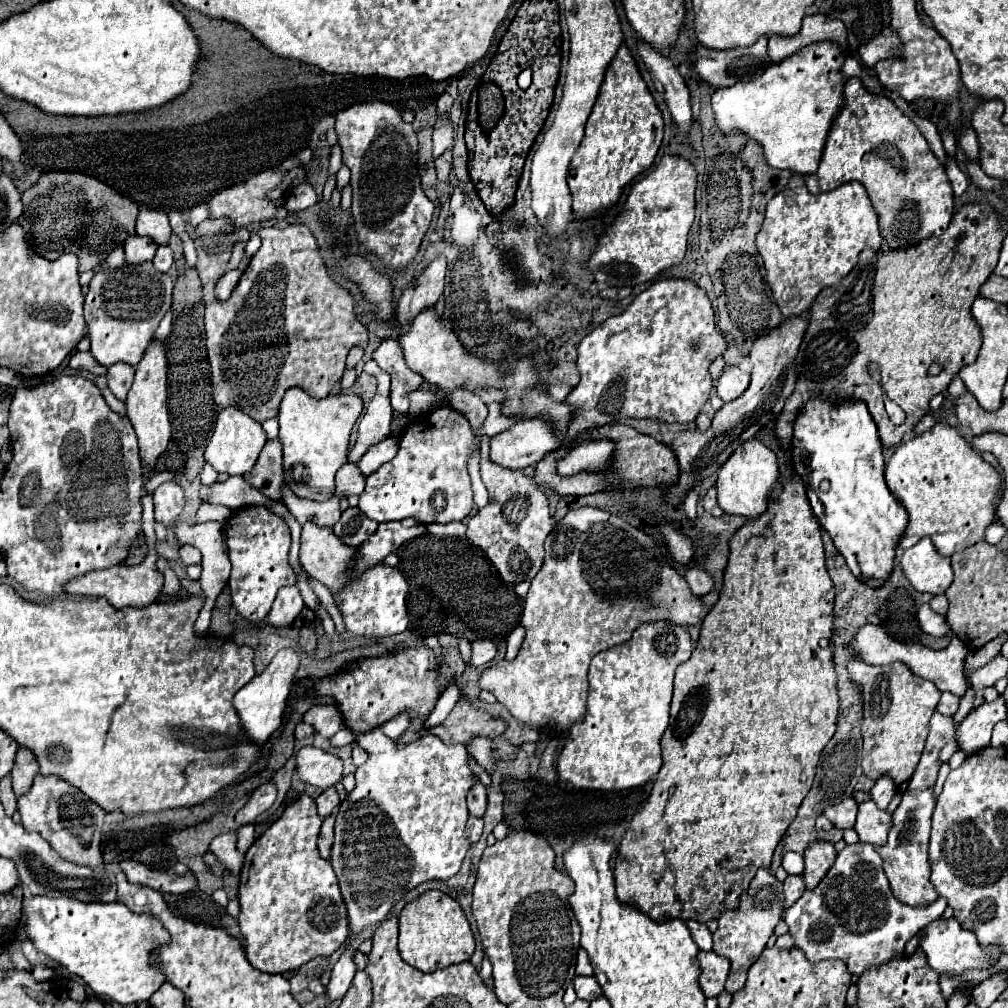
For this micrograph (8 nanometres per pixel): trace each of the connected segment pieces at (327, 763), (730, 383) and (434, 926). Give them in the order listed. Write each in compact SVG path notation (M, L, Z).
M303 746L301 750L295 752L295 774L305 784L317 788L329 788L341 780L343 764L337 756L321 748Z
M725 366L721 376L715 382L715 392L723 402L739 398L749 384L749 374L741 372L737 366Z
M429 890L409 902L399 914L399 954L421 972L435 972L471 958L475 950L473 932L461 906L447 894Z

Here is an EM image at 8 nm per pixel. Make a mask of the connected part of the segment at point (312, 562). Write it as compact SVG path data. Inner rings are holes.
M311 520L303 524L299 560L309 576L323 582L333 596L347 580L353 580L353 576L349 576L353 548L335 538L331 528L317 526Z

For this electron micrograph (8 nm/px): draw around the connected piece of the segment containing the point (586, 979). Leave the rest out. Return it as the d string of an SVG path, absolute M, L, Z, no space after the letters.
M575 976L573 986L577 992L577 998L583 998L583 1000L593 1000L595 996L601 994L601 988L593 976Z

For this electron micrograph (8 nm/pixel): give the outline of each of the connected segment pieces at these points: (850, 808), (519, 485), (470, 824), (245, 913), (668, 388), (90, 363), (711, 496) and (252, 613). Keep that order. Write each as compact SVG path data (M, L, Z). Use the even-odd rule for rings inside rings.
M845 798L839 804L827 806L823 810L823 816L837 828L853 828L855 824L855 812L857 812L857 802L853 798Z
M481 456L481 478L489 492L489 504L469 518L467 538L489 556L505 582L517 584L533 580L543 564L545 538L553 528L545 492L535 486L523 470L509 470L493 464L489 456Z
M469 818L467 820L467 836L471 842L477 842L483 832L483 820L481 818Z
M301 794L297 802L285 808L281 818L269 826L269 830L257 838L245 854L241 870L239 904L241 914L237 918L245 940L247 960L253 968L267 974L283 974L297 970L301 964L317 956L331 956L347 940L347 914L343 908L341 892L337 886L331 862L321 858L317 852L317 834L321 828L321 816L317 814L315 800L309 794Z
M671 278L655 282L651 288L641 292L623 314L605 320L581 340L577 358L581 382L565 398L565 404L571 408L571 424L565 434L573 438L581 430L615 424L625 418L655 418L661 422L683 424L695 420L713 390L709 362L723 352L725 338L715 328L715 314L707 294L691 280ZM613 392L621 392L621 398L613 398Z
M75 352L71 356L69 366L75 368L75 370L87 370L87 372L93 372L93 374L107 374L107 368L101 366L89 352Z
M709 488L709 490L707 490L707 494L705 494L705 498L703 498L703 508L705 508L711 516L721 516L721 514L723 514L723 510L719 508L717 498L715 498L715 488Z
M247 506L225 522L225 536L231 560L231 576L227 584L231 590L233 608L253 624L261 622L269 614L277 590L297 582L297 576L287 562L291 546L289 528L265 506Z

